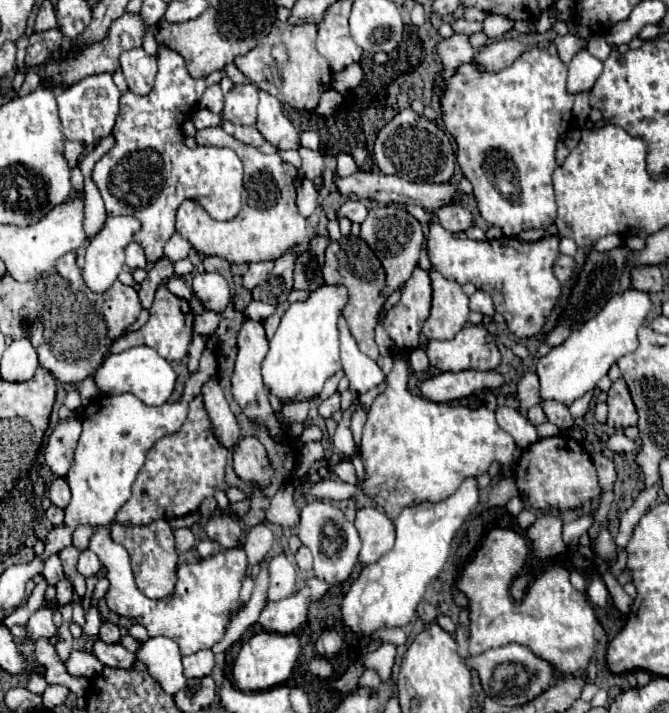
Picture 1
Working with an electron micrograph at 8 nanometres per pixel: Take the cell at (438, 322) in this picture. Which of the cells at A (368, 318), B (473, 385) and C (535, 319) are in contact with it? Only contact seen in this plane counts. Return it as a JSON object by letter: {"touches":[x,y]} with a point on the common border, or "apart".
{"A":"apart","B":"apart","C":{"touches":[446,276]}}

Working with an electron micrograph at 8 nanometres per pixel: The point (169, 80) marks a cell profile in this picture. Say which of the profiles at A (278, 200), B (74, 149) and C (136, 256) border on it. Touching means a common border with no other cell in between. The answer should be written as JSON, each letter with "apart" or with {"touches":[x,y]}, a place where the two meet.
{"A":{"touches":[206,210]},"B":"apart","C":{"touches":[141,248]}}

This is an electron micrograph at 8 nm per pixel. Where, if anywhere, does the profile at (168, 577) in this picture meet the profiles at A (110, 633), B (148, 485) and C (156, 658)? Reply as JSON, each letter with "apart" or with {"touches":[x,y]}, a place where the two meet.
{"A":"apart","B":{"touches":[139,524]},"C":"apart"}

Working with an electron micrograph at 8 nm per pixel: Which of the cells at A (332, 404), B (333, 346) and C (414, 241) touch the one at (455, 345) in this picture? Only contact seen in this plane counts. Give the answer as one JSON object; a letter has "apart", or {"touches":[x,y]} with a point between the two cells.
{"A":"apart","B":"apart","C":"apart"}

